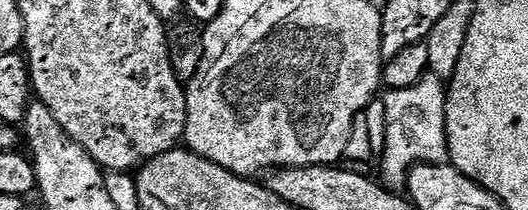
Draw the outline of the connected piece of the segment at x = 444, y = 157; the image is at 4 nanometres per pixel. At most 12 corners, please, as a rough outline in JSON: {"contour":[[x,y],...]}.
{"contour":[[426,74],[388,89],[384,187],[417,164],[449,163],[446,85]]}

